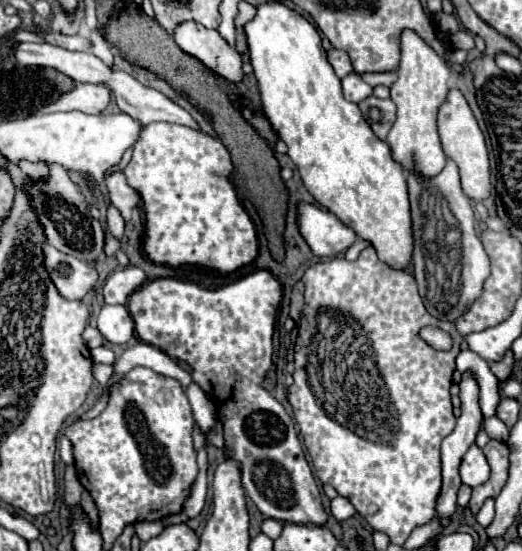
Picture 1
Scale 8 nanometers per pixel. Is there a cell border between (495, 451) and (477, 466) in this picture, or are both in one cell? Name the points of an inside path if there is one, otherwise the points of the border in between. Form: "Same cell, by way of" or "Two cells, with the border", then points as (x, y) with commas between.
Two cells, with the border (472, 489), (485, 485), (485, 482), (489, 481), (491, 475), (491, 467), (482, 449)

